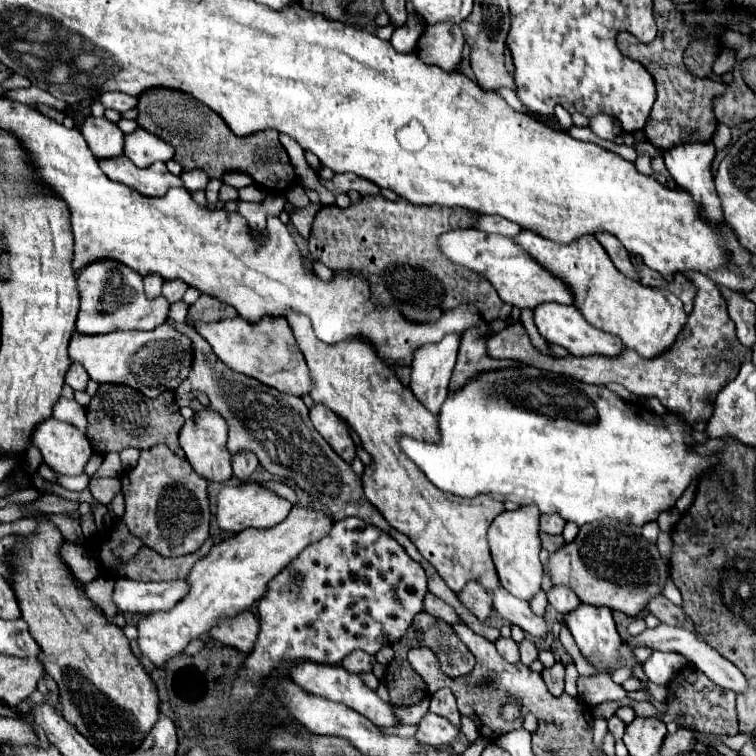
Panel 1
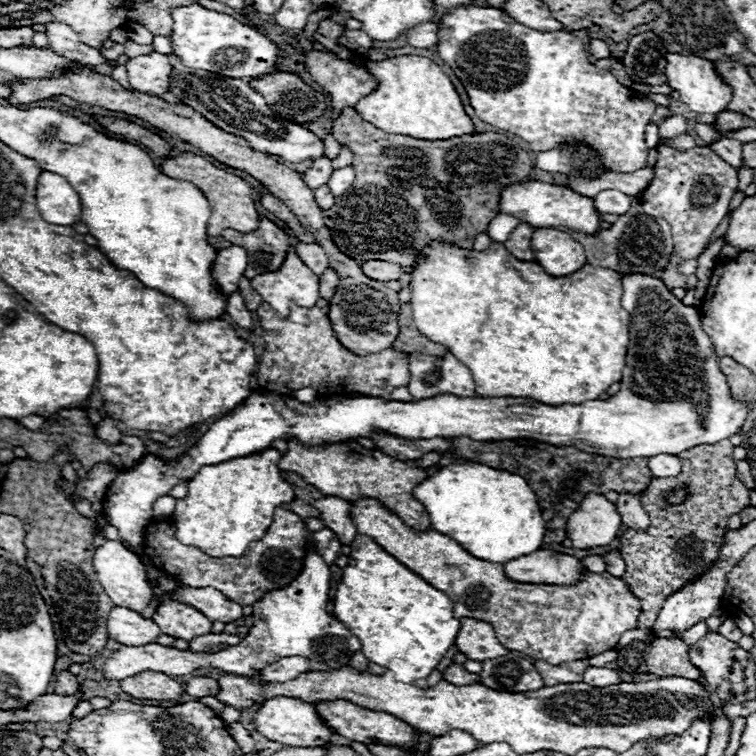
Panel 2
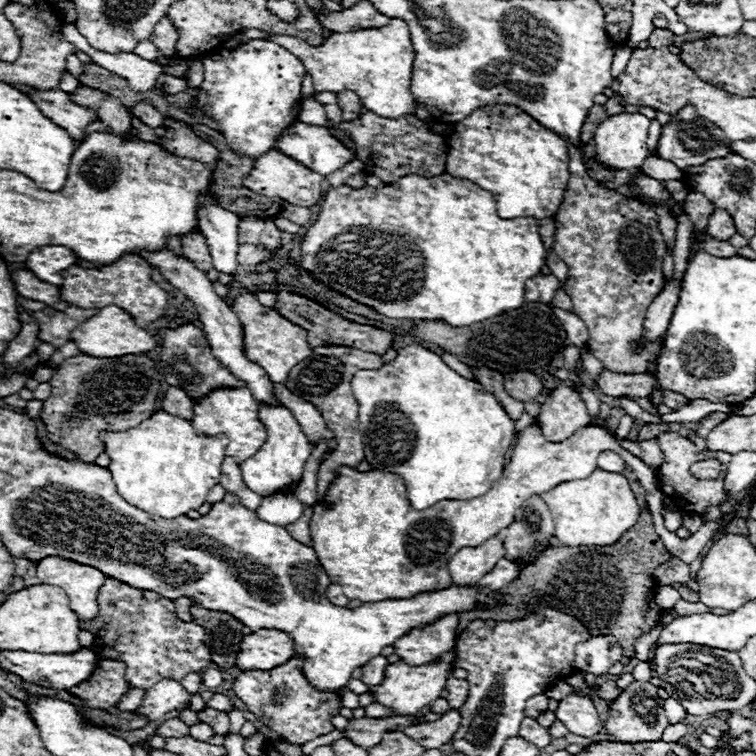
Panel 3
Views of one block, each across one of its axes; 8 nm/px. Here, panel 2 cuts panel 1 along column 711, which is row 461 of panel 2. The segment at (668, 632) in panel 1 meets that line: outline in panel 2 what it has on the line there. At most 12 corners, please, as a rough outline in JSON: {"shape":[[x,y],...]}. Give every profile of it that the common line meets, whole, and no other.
{"shape":[[672,454],[650,456],[648,470],[656,478],[676,476],[680,460]]}

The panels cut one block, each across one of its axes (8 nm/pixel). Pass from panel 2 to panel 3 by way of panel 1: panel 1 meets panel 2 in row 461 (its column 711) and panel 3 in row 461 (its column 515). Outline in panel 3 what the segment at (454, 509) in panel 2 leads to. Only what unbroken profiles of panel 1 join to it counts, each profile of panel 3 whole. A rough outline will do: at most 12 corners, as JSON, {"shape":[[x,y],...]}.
{"shape":[[428,348],[358,370],[366,462],[408,500],[478,498],[512,418]]}

